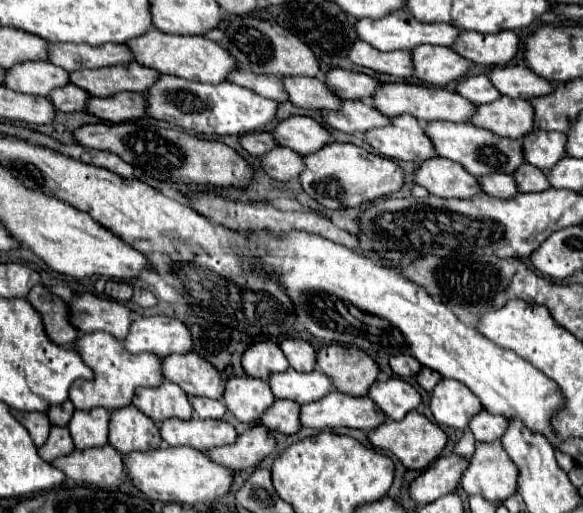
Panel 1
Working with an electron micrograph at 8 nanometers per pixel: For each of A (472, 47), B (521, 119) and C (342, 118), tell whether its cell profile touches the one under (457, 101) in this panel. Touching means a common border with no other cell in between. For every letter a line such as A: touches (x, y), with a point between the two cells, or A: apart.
A: apart
B: touches (473, 113)
C: touches (378, 110)

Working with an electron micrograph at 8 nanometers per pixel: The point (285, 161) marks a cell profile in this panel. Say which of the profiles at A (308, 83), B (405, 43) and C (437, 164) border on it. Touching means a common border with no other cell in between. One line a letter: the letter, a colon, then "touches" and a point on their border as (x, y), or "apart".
A: apart
B: apart
C: apart

